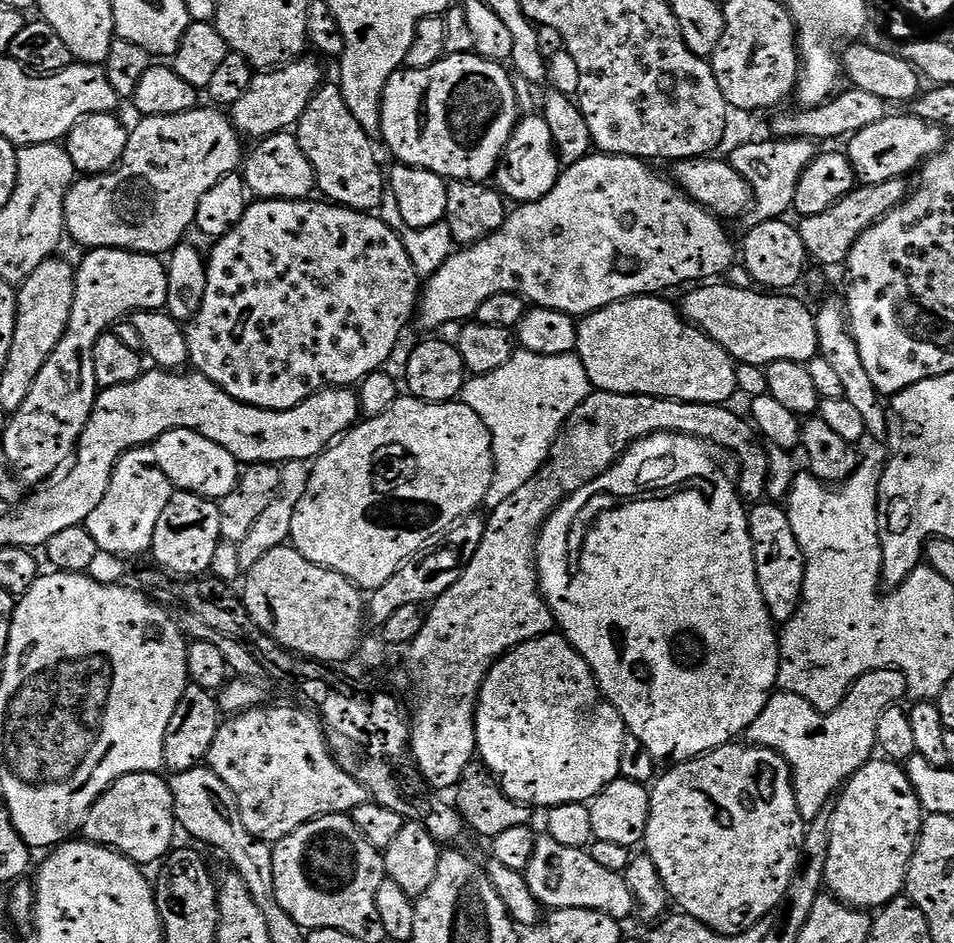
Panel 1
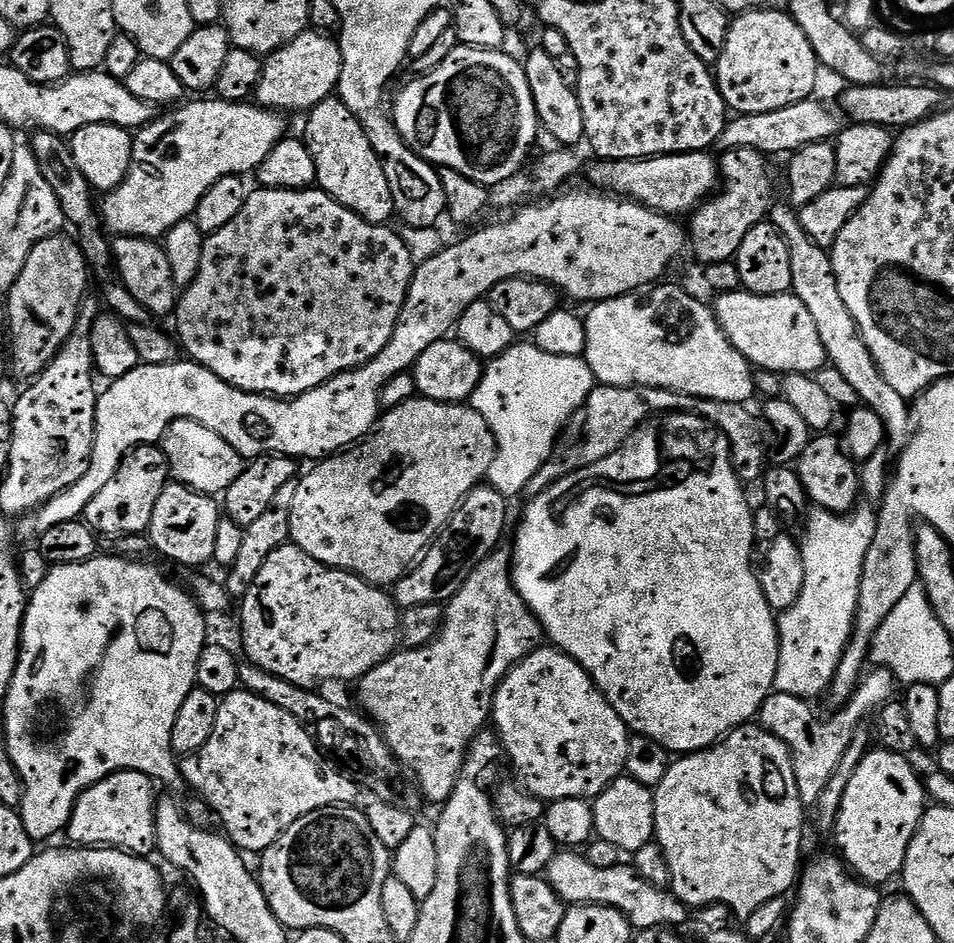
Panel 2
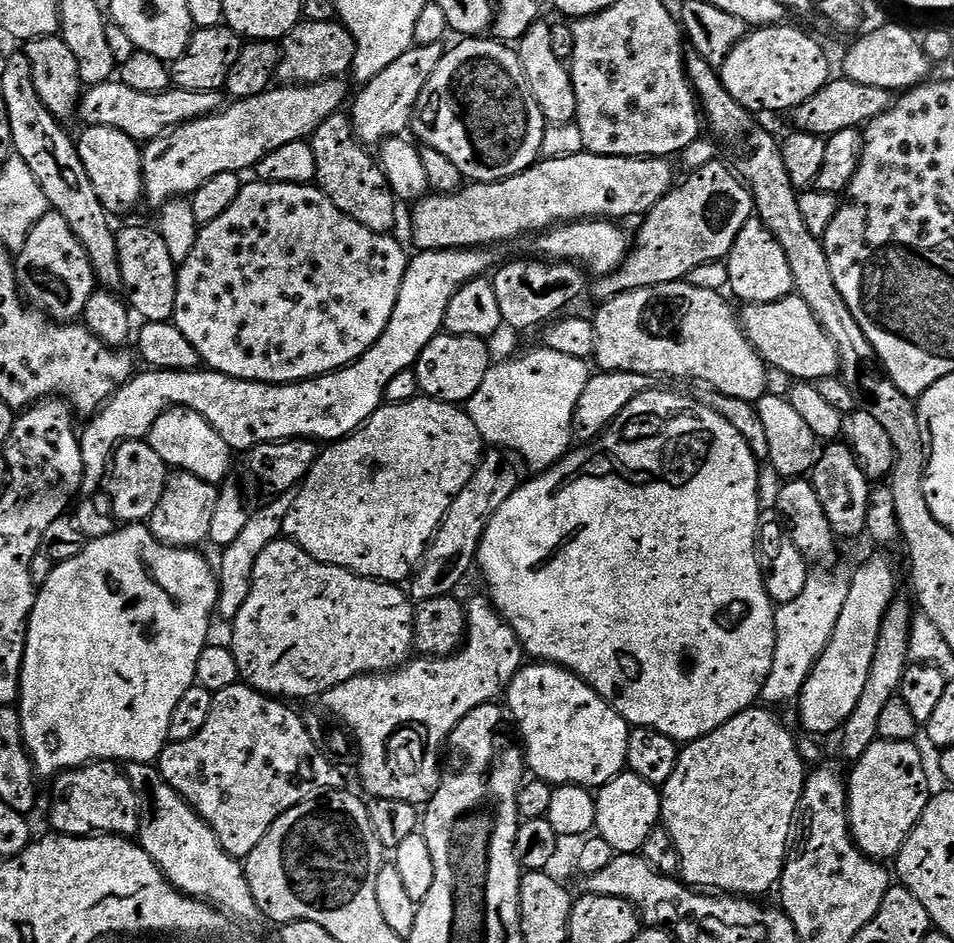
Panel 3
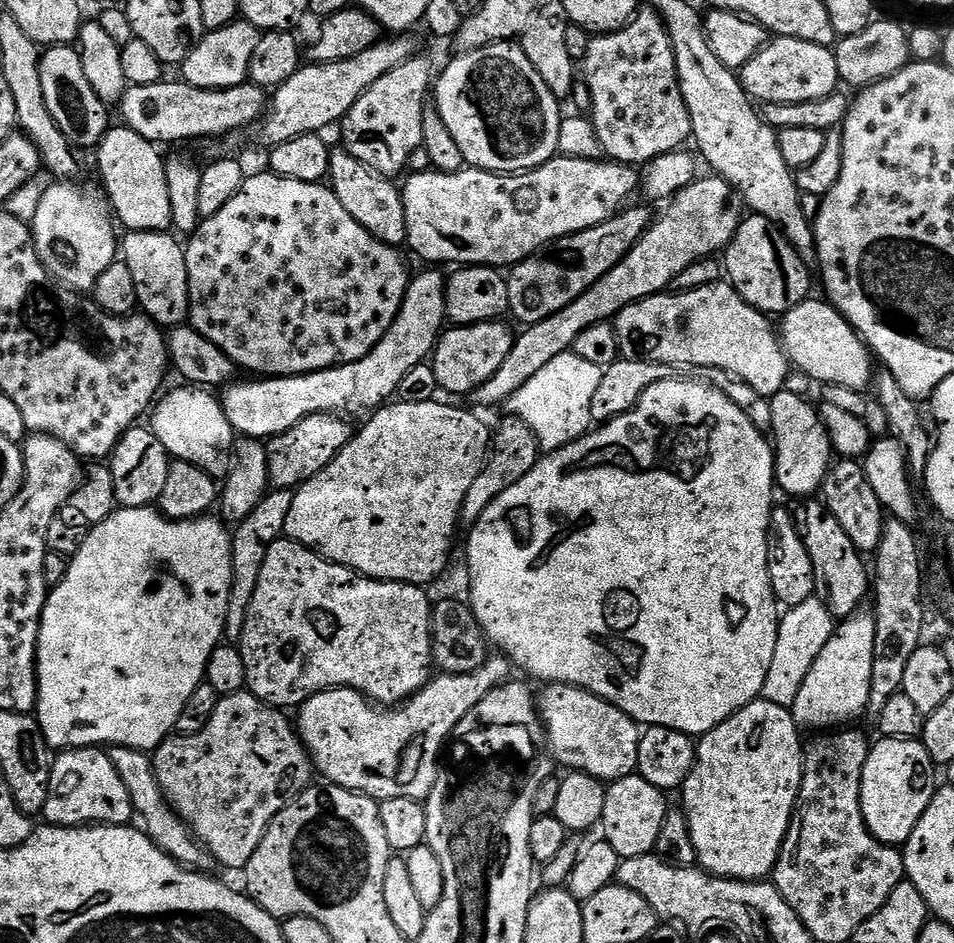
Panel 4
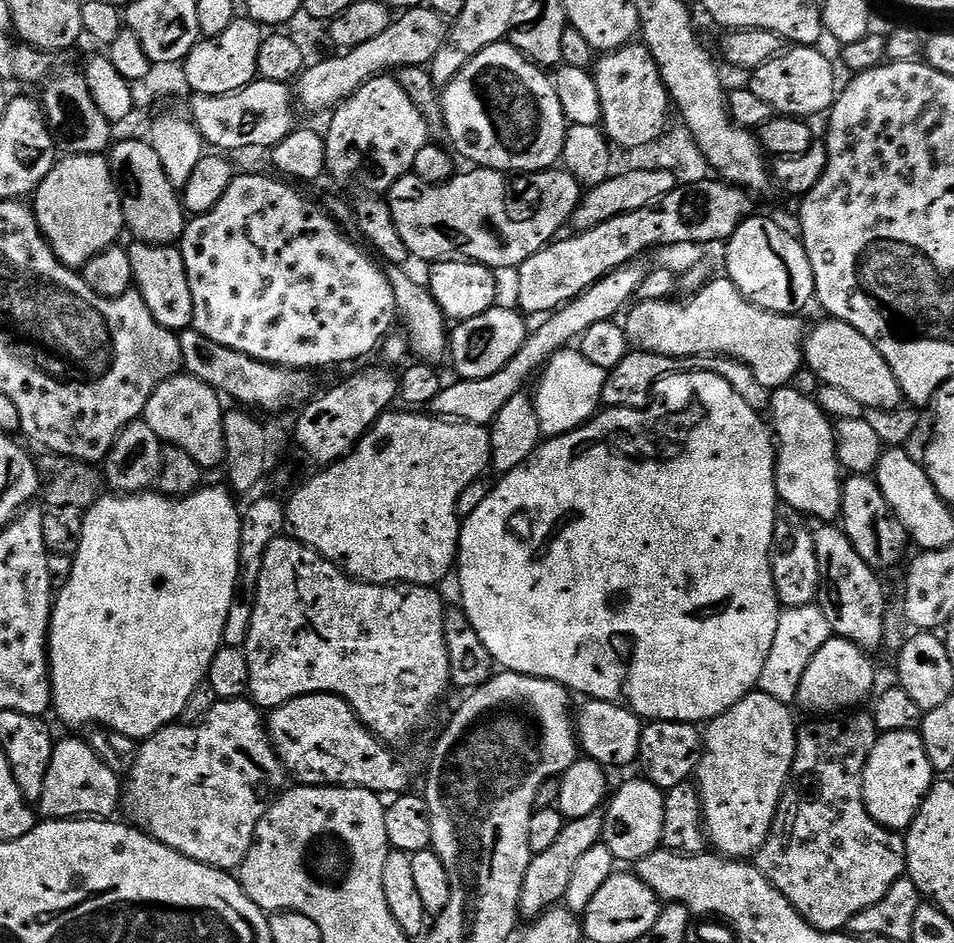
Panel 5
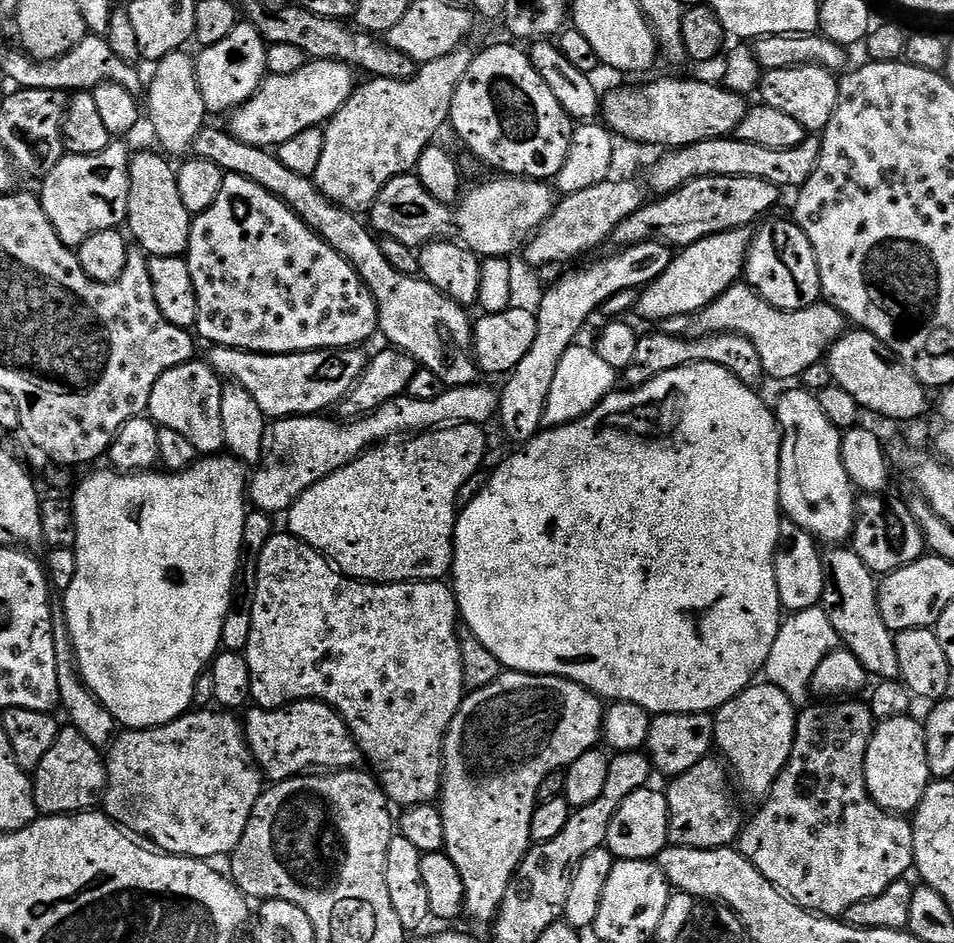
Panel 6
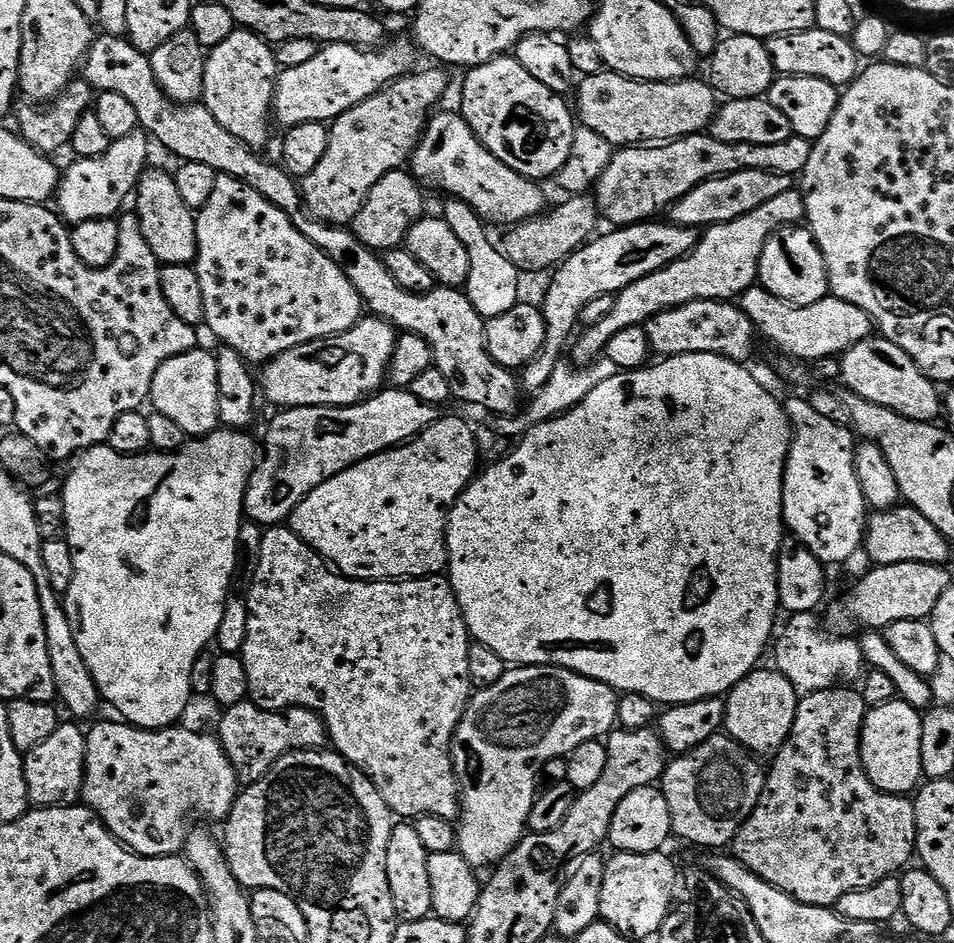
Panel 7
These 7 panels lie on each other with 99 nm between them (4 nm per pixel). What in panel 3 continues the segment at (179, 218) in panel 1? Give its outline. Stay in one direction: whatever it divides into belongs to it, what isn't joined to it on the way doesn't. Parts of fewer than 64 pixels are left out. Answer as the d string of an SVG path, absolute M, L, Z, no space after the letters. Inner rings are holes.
M343 79L323 80L317 84L294 84L291 86L273 86L267 92L258 94L254 98L237 100L229 103L218 112L191 120L172 128L162 136L155 136L143 145L144 157L144 200L152 203L156 210L163 209L170 200L191 197L210 178L227 172L247 173L246 170L255 169L266 154L278 150L278 146L287 146L290 142L308 140L326 118L345 106L344 99L348 96L348 88Z

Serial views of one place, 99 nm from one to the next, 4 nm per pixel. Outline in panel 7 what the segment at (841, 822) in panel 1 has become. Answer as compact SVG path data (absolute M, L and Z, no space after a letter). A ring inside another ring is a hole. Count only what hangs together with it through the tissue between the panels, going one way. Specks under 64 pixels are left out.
M899 698L868 709L860 735L860 753L862 766L878 790L895 796L908 796L921 787L925 779L922 770L923 721L921 709Z

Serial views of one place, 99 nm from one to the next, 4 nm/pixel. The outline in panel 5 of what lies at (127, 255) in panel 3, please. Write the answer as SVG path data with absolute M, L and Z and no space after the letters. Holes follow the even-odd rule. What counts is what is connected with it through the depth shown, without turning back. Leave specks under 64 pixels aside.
M167 244L127 245L130 254L130 270L135 291L142 294L154 322L166 326L177 334L192 328L194 318L194 297L190 294L190 278L186 278L186 262L179 247Z

